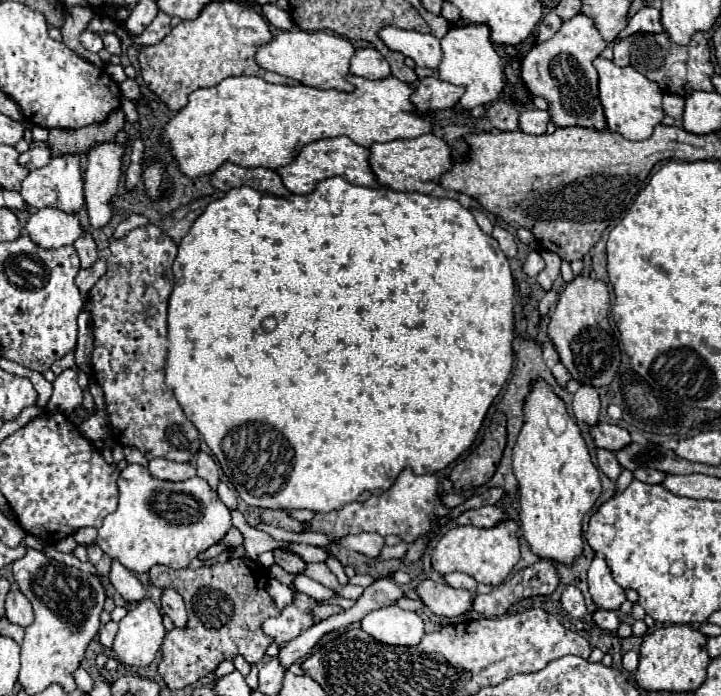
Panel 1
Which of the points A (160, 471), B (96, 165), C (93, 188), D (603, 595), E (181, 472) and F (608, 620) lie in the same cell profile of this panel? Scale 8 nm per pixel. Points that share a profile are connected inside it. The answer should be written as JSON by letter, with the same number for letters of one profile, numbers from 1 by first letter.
{"A":1,"B":2,"C":2,"D":3,"E":1,"F":4}

